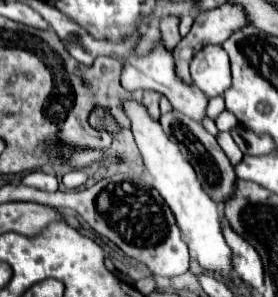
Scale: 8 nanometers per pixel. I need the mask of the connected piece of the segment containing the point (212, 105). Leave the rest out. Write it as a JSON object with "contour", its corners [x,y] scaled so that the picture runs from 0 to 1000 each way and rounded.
{"contour":[[[770,327],[752,337],[741,380],[748,394],[777,401],[777,394],[784,394],[784,380],[791,380],[791,374],[806,374],[806,367],[809,343],[802,327]]]}

